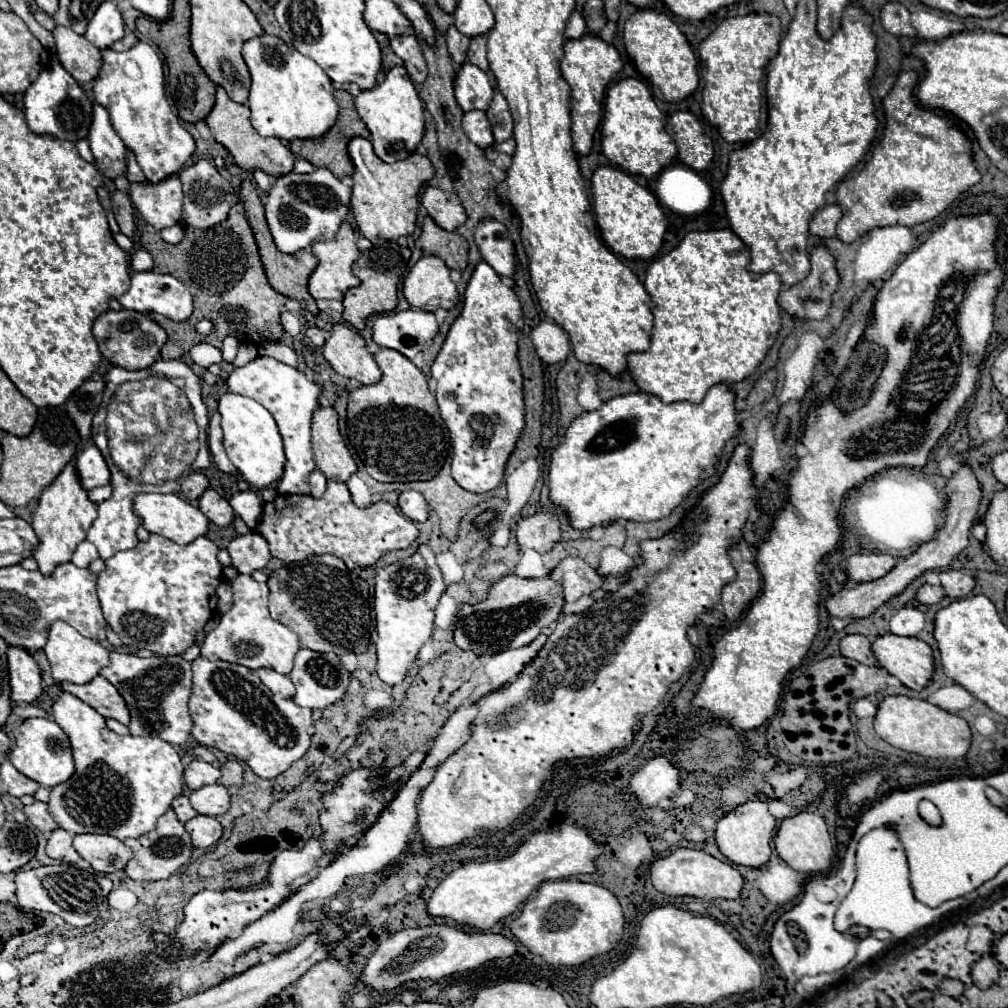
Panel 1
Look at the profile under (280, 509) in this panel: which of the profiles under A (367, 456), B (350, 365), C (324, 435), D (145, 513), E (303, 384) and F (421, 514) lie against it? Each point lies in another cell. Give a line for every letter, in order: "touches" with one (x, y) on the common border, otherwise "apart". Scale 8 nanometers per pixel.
A: apart
B: apart
C: touches (336, 481)
D: apart
E: touches (294, 494)
F: touches (404, 515)

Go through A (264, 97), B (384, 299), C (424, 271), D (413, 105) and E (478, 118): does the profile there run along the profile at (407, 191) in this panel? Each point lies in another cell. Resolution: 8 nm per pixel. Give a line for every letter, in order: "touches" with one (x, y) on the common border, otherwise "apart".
A: apart
B: touches (388, 240)
C: apart
D: touches (386, 161)
E: apart

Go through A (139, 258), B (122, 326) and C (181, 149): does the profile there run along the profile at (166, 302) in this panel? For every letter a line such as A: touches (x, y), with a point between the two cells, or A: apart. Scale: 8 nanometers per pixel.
A: touches (141, 270)
B: touches (135, 311)
C: apart

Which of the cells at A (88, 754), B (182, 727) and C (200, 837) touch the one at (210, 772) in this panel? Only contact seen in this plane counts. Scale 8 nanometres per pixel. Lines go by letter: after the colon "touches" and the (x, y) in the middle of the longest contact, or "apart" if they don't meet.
A: touches (183, 777)
B: apart
C: apart

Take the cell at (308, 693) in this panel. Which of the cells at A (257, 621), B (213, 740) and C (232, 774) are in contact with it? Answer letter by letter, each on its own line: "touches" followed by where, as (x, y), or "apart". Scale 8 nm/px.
A: touches (293, 660)
B: touches (294, 695)
C: apart

